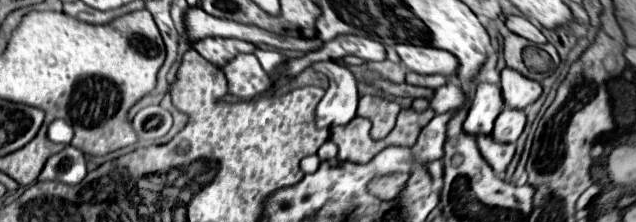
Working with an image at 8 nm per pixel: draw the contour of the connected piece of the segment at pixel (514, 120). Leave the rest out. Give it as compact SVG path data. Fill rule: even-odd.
M506 108L502 110L502 114L496 118L492 136L498 142L516 142L520 138L520 134L524 132L526 126L526 112L524 110L514 110L514 108Z

